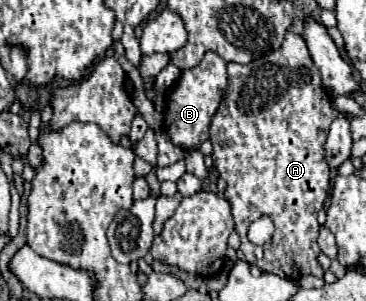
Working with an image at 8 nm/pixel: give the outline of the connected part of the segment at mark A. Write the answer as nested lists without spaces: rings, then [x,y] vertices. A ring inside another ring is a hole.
[[[288,31],[282,47],[262,59],[256,59],[248,65],[228,63],[228,87],[210,123],[210,141],[214,145],[212,161],[220,177],[228,183],[224,197],[232,205],[236,233],[242,239],[240,251],[250,265],[286,279],[296,279],[308,273],[316,277],[324,275],[324,269],[316,261],[316,255],[320,253],[316,243],[320,225],[316,217],[324,207],[330,191],[330,167],[324,159],[322,139],[326,139],[330,123],[338,117],[346,117],[346,113],[332,107],[332,99],[322,85],[320,71],[318,67],[314,67],[306,41],[298,33]],[[262,215],[268,215],[274,221],[276,231],[272,235],[272,241],[268,241],[266,245],[254,245],[246,237],[246,231],[248,225]]]

